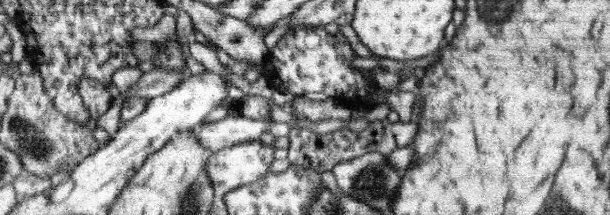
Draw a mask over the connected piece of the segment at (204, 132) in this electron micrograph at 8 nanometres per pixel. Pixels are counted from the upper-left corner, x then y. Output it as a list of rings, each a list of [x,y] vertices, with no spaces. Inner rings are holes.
[[[234,110],[233,113],[227,115],[224,119],[217,122],[203,122],[194,130],[196,130],[196,134],[198,135],[198,141],[206,149],[212,149],[214,152],[217,152],[219,149],[242,142],[259,141],[262,133],[270,131],[270,124],[272,123],[275,123],[272,119],[268,119],[268,121],[256,121],[256,119],[244,117],[237,110]]]

